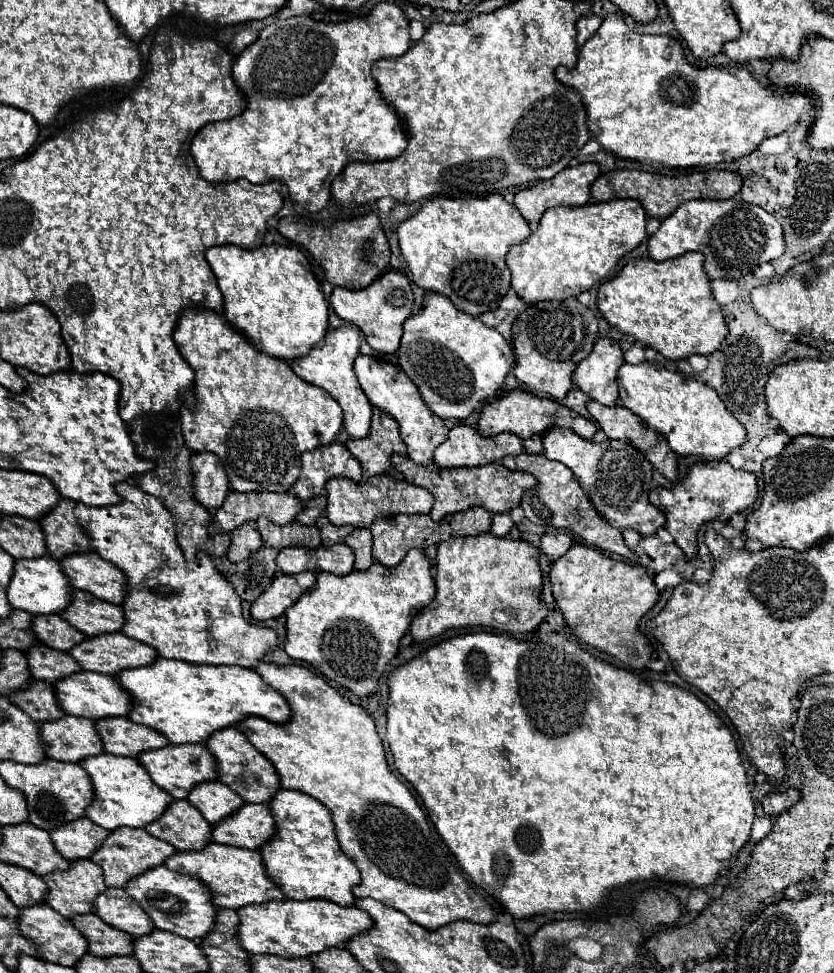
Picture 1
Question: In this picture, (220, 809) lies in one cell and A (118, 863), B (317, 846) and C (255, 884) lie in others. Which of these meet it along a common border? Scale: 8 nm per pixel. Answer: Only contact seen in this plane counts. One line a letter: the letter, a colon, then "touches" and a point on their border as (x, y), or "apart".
A: apart
B: apart
C: apart

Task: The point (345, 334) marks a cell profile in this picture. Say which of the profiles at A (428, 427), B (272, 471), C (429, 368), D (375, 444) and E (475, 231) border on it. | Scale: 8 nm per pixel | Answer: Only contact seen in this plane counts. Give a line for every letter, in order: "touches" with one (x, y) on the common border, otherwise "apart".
A: touches (360, 384)
B: touches (320, 388)
C: apart
D: touches (369, 428)
E: apart

